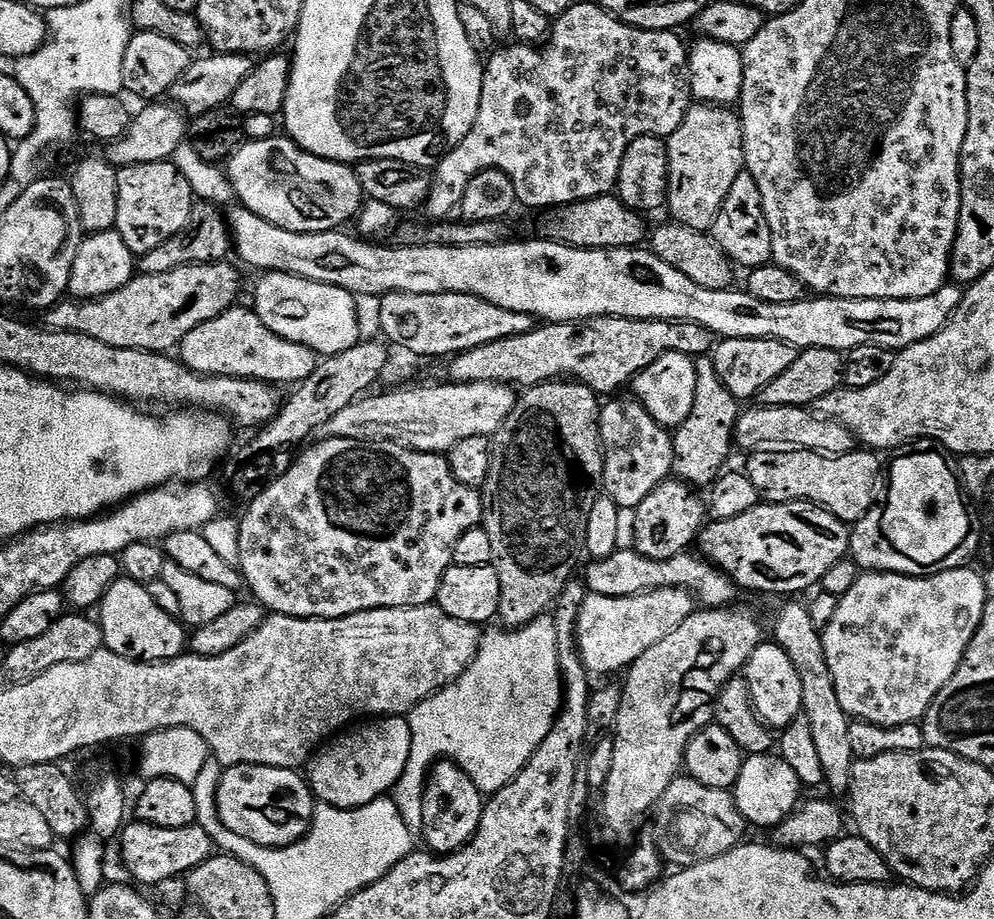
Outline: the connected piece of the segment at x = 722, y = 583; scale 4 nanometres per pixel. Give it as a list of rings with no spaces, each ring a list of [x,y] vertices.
[[[635,550],[617,551],[610,554],[604,560],[597,560],[589,563],[589,568],[585,567],[582,572],[582,579],[591,595],[609,596],[610,598],[626,598],[627,596],[636,596],[640,592],[653,592],[659,588],[683,588],[685,592],[692,593],[697,601],[700,600],[705,609],[727,608],[733,603],[732,592],[734,593],[732,579],[725,576],[719,568],[713,568],[711,564],[705,562],[699,555],[685,554],[675,556],[669,560],[651,560]]]

